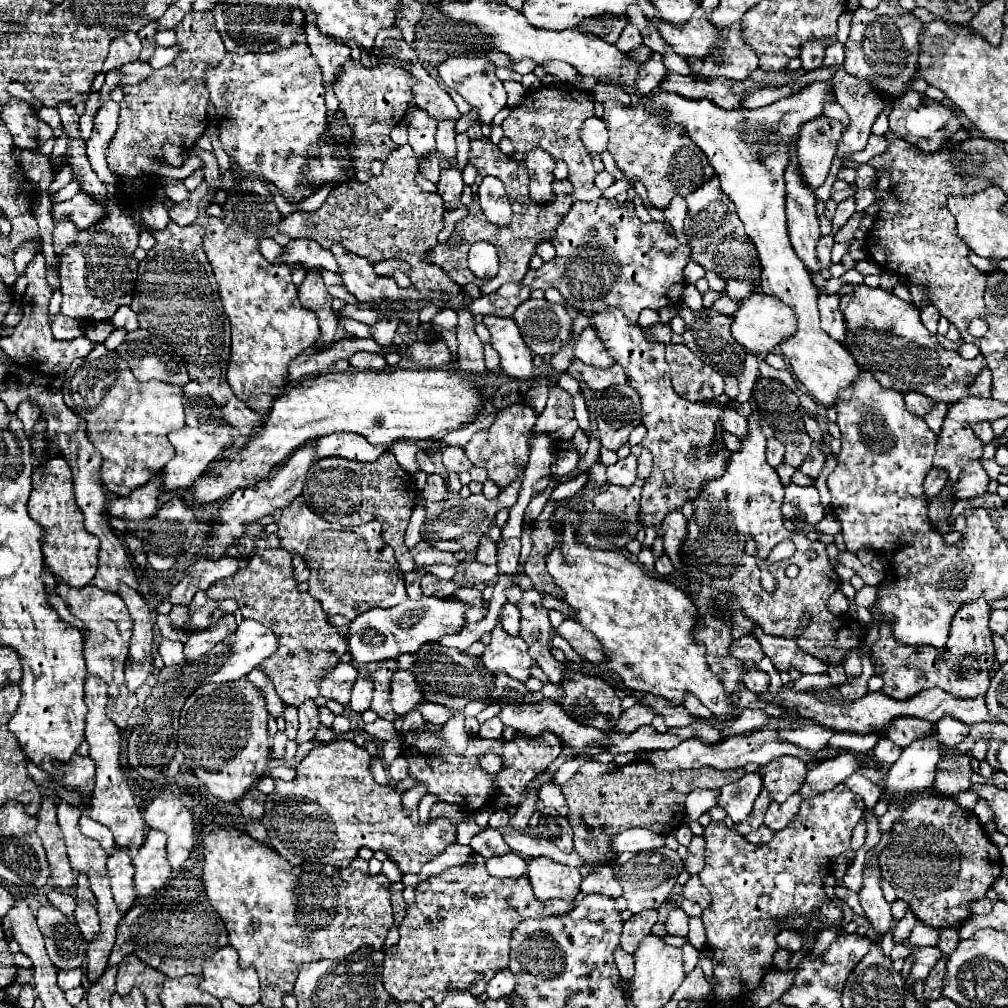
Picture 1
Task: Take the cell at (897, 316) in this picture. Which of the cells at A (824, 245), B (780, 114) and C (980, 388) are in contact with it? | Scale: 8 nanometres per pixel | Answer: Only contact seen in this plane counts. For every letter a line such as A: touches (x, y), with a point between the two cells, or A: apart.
A: apart
B: touches (852, 356)
C: touches (975, 379)

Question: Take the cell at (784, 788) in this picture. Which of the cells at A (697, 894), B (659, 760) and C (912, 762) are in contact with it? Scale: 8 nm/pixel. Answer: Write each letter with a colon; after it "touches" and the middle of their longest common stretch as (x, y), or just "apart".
A: apart
B: touches (784, 755)
C: apart

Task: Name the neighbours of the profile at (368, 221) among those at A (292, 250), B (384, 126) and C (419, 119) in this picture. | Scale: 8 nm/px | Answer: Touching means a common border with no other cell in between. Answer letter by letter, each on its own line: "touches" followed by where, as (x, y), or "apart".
A: touches (314, 240)
B: touches (362, 181)
C: touches (413, 151)

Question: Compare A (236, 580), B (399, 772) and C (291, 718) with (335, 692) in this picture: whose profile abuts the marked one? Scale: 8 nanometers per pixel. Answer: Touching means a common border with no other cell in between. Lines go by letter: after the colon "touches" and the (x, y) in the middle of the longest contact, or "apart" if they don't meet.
A: touches (326, 670)
B: apart
C: apart

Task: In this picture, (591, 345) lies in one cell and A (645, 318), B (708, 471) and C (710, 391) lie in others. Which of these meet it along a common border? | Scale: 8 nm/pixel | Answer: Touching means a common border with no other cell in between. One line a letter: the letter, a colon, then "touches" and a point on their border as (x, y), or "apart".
A: apart
B: touches (603, 343)
C: apart

